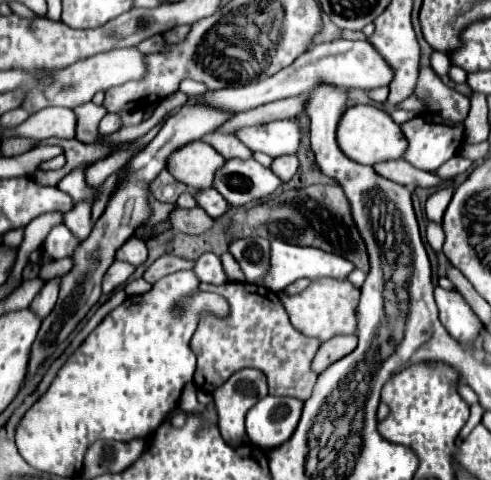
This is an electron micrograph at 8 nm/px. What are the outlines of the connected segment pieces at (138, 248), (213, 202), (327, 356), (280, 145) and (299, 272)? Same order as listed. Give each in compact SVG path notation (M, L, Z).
M135 235L129 237L125 241L125 245L117 251L117 259L119 261L127 261L127 263L131 263L135 267L141 265L147 259L147 245L145 245L145 241L135 237Z
M201 189L199 193L195 193L195 199L197 199L197 205L209 215L209 217L219 217L223 215L227 209L229 209L229 203L223 201L223 197L213 189Z
M337 335L325 343L321 343L313 363L311 363L311 369L319 375L323 373L331 363L339 361L341 357L349 355L353 349L357 347L357 337L355 335Z
M289 119L245 127L235 131L235 137L243 141L251 151L261 151L261 153L267 153L269 157L295 155L301 139L299 125Z
M275 239L271 243L271 267L267 277L263 279L263 285L271 291L281 291L287 285L291 285L293 281L307 277L307 279L319 279L319 277L333 277L333 279L347 279L347 275L353 271L355 267L351 265L351 261L347 261L341 255L335 253L327 253L323 249L317 247L299 247L299 245L289 245L283 243L279 239Z

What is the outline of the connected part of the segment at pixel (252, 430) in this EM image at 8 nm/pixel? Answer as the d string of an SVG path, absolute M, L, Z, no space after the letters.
M263 397L245 417L247 435L257 447L279 447L299 423L303 403L293 397Z

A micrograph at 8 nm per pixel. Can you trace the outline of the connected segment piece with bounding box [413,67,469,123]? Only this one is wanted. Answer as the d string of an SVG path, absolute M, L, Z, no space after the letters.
M425 67L419 73L417 89L413 95L427 101L431 111L435 111L443 119L449 119L455 123L465 121L465 117L469 113L469 97L465 97L465 95L457 93L455 89L449 89L447 85L443 85L431 67Z

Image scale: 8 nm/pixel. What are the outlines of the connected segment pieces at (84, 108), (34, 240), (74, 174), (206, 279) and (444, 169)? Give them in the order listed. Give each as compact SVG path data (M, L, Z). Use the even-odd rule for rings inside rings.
M95 103L81 105L75 109L77 115L77 141L81 143L103 143L105 135L99 133L99 121L107 111Z
M43 213L39 217L35 217L27 227L25 227L25 241L19 247L17 253L17 263L15 267L23 269L25 261L29 261L29 255L39 249L47 237L47 233L63 223L63 213Z
M79 167L75 171L71 171L69 175L65 175L61 181L59 181L59 189L65 191L67 195L73 197L75 203L79 203L81 199L87 199L87 197L97 197L99 195L99 189L97 191L91 191L85 183L85 167Z
M203 253L197 261L195 261L195 269L197 277L203 281L203 283L213 283L213 285L221 285L221 283L227 283L227 275L223 271L223 265L221 265L221 259L213 253Z
M453 157L453 159L449 159L447 163L443 163L443 165L435 171L435 175L437 175L437 177L443 177L443 181L447 181L447 179L453 179L455 175L459 175L459 173L465 173L469 167L471 167L471 161L469 161L469 159Z

